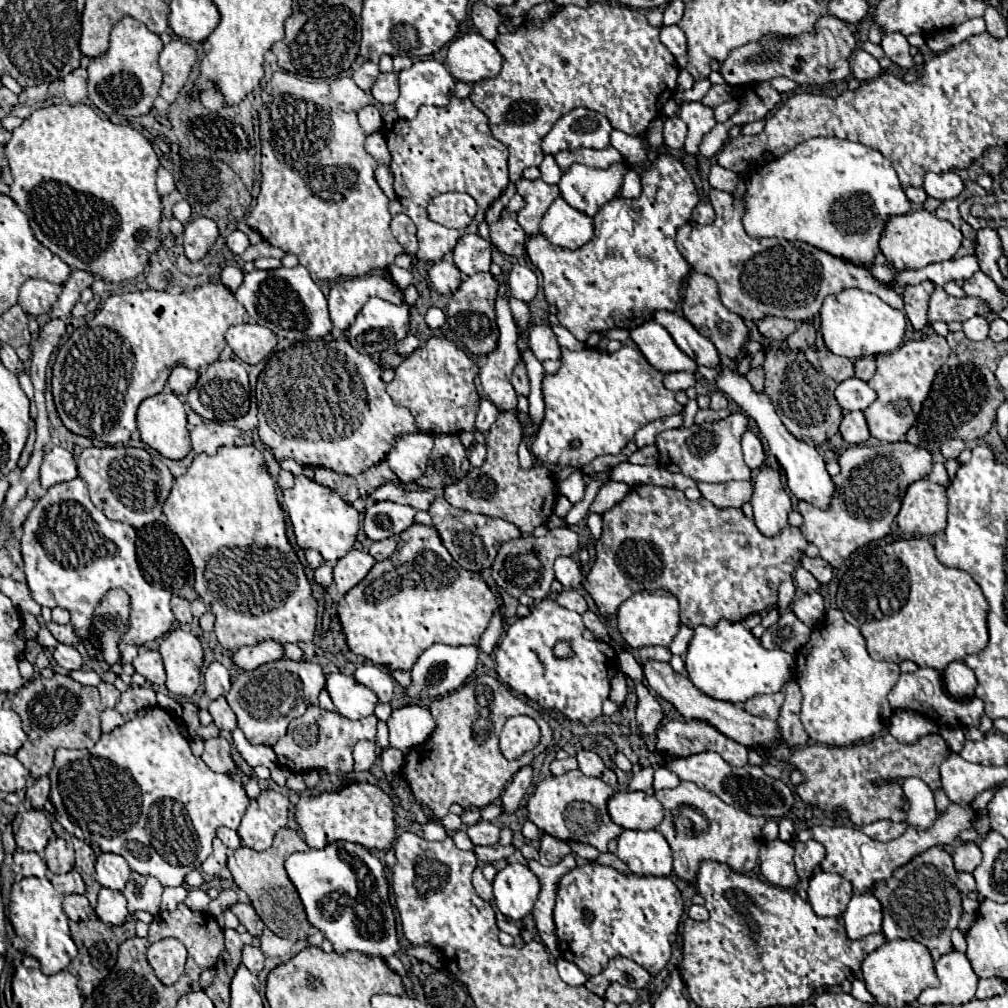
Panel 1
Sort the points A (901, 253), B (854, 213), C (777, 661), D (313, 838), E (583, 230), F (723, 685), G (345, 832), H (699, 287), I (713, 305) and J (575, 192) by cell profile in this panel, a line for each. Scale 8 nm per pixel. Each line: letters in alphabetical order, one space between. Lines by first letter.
A
B
C F
D G
E
H I
J

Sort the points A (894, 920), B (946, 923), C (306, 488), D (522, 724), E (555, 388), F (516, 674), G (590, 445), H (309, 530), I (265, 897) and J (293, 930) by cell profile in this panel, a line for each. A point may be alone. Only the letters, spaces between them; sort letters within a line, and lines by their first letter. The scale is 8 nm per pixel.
A B
C H
D
E G
F
I J

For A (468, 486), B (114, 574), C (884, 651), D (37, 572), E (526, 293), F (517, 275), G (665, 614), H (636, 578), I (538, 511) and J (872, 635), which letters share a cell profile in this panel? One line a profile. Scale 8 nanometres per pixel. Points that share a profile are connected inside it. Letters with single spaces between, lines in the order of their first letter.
A I
B D
C J
E F
G
H

